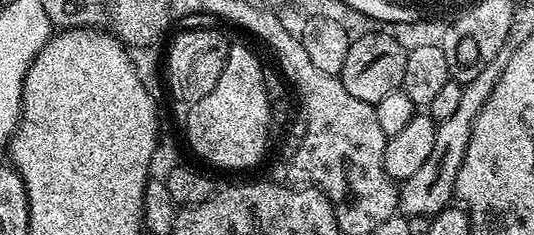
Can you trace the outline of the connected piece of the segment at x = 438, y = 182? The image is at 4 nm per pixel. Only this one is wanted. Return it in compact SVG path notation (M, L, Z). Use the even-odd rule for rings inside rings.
M503 48L484 70L475 73L469 79L471 81L467 81L463 85L462 101L456 112L437 125L434 150L440 155L427 160L415 174L403 181L399 187L399 211L402 214L405 213L405 217L428 216L432 218L451 203L454 196L455 180L458 177L460 166L463 164L468 142L471 140L474 120L491 96L496 82L501 78L509 61L510 52ZM441 152L443 152L442 156Z

